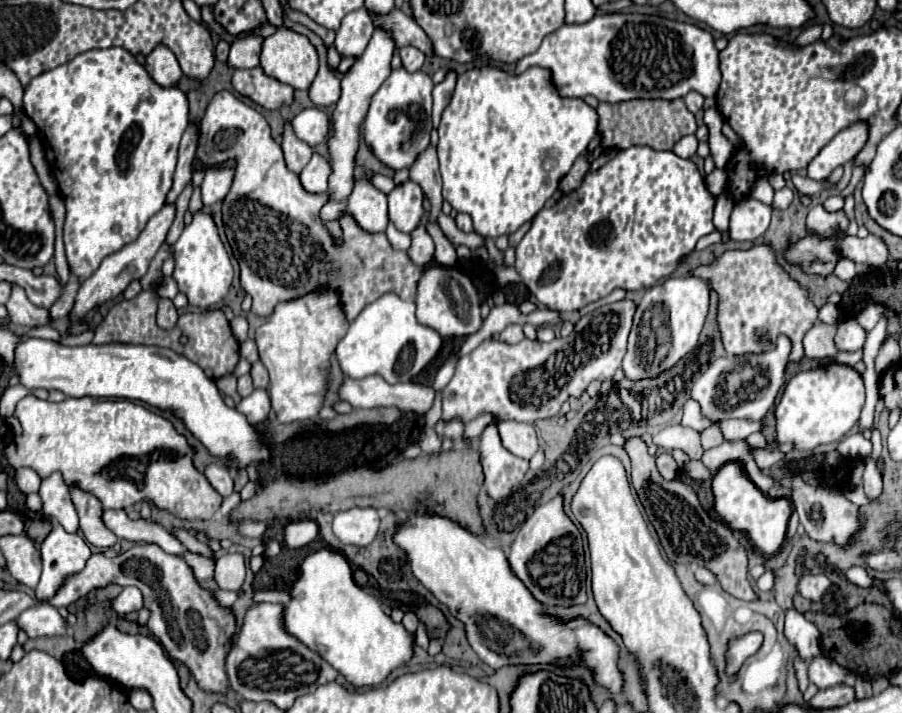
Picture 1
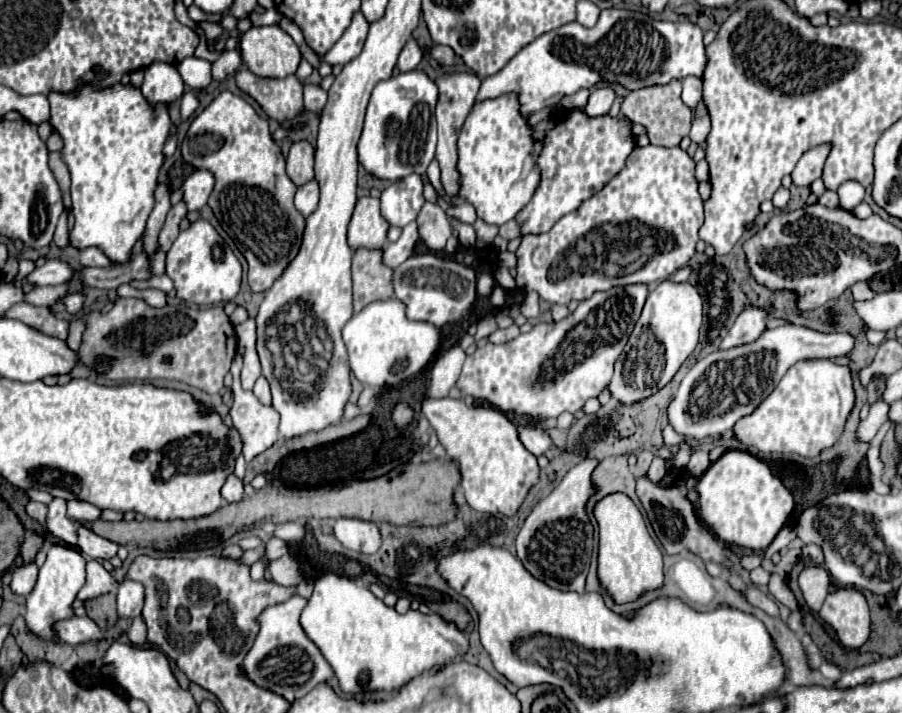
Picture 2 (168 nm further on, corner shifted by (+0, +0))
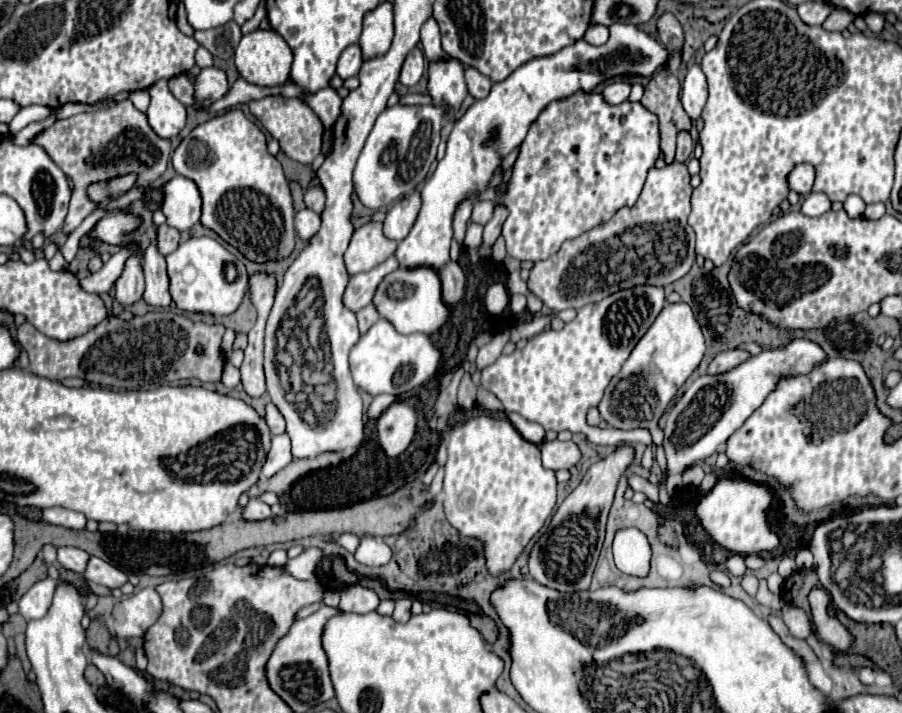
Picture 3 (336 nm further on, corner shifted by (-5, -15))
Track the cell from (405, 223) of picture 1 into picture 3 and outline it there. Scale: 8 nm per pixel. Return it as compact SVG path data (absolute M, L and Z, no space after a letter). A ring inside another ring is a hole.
M412 192L398 200L386 214L384 220L384 236L390 240L402 240L412 230L412 224L416 222L416 216L420 212L420 194Z

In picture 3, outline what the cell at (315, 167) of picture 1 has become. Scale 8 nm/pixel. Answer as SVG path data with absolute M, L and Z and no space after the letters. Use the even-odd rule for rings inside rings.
M310 208L296 212L296 232L302 240L310 240L320 230L320 216Z

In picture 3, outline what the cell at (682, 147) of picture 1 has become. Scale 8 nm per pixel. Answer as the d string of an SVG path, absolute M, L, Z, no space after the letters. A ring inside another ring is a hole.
M680 132L678 134L678 148L676 148L676 160L678 162L686 162L690 156L692 156L692 152L694 152L694 140L690 138L690 134L688 132Z

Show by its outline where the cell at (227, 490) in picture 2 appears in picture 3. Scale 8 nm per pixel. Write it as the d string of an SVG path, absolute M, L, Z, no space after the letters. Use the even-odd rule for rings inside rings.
M250 498L248 504L242 508L242 518L244 520L264 520L264 518L272 518L270 506L264 504L260 498Z

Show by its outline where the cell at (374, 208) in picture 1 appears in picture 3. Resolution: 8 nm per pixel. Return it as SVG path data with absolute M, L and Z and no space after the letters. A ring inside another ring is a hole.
M370 220L354 232L350 246L344 254L346 268L350 274L360 274L360 272L372 270L374 266L378 266L386 258L390 258L394 254L396 246L398 246L398 242L384 236L382 222Z

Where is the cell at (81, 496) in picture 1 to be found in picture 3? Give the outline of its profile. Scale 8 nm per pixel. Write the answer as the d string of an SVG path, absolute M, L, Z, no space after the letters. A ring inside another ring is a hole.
M92 556L92 558L88 560L84 578L90 580L90 582L108 586L110 590L112 590L112 588L120 588L120 586L128 580L126 572L120 572L120 568L108 564L106 560L100 560L98 556Z

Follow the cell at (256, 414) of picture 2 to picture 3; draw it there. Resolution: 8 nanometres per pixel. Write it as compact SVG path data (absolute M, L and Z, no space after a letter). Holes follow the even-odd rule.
M288 434L274 436L272 438L272 448L270 448L270 452L266 456L266 462L262 466L262 474L270 478L278 470L282 470L290 460L292 460L292 454L290 454L290 438L288 438Z

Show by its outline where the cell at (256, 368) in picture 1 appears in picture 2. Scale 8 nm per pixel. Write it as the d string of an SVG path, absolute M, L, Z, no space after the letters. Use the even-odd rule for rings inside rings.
M261 375L253 387L253 393L255 397L263 403L263 405L271 405L271 391L269 391L269 385L267 385L267 379Z

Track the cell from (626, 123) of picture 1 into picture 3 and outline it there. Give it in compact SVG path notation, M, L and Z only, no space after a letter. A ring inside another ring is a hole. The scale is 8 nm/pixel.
M656 74L646 90L644 98L640 100L648 112L658 116L658 128L660 128L660 148L664 154L666 164L674 162L676 154L676 138L682 130L692 128L692 120L684 112L680 104L680 82L676 76L668 74Z

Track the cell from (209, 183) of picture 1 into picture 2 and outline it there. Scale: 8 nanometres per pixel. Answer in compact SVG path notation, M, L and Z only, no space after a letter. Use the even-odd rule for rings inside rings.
M197 169L193 171L181 185L183 191L183 201L187 205L189 211L199 211L203 205L207 205L207 197L211 195L215 179L211 177L211 173Z

